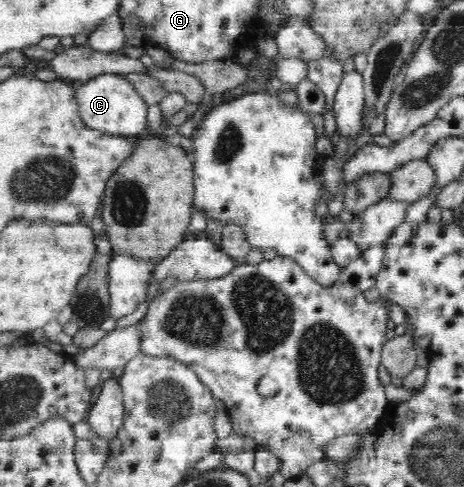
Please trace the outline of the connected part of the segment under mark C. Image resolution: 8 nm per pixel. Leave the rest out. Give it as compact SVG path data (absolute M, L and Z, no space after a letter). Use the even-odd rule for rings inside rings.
M103 75L89 82L80 83L80 86L74 89L76 92L76 100L79 111L79 119L81 123L88 129L97 131L101 135L119 137L121 139L142 138L149 134L147 131L147 104L131 87L131 84L125 82L122 76L119 75Z

